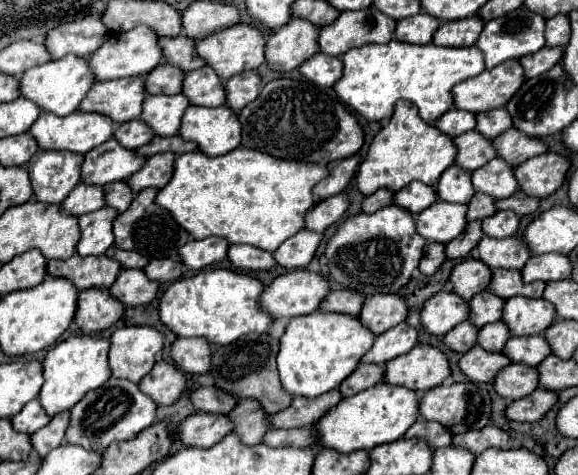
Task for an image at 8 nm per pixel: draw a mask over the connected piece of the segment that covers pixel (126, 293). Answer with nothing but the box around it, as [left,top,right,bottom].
[109,270,159,306]

